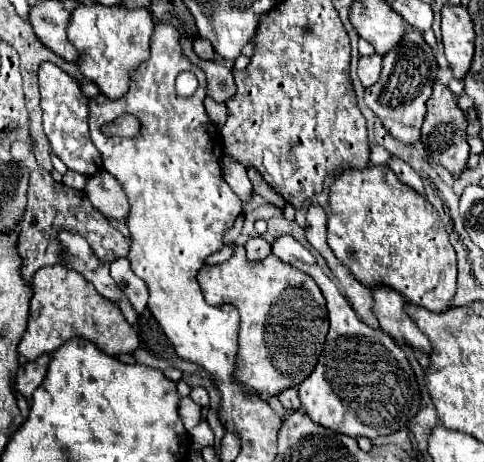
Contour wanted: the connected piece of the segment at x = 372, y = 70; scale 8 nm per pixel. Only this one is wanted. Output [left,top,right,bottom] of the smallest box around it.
[357,54,381,86]

